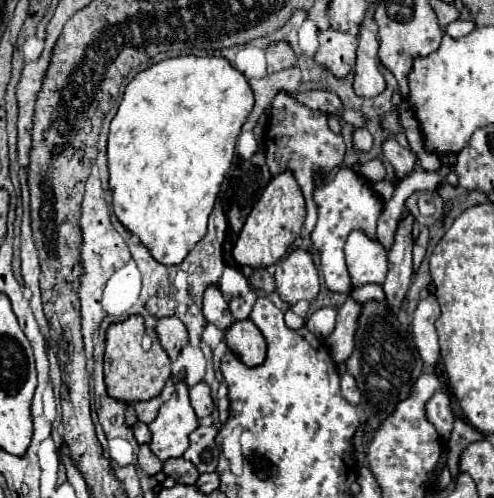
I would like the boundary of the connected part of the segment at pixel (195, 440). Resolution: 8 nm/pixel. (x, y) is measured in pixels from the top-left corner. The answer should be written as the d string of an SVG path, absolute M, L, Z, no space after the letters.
M197 427L189 435L191 445L183 457L191 461L199 473L209 473L209 471L215 471L217 467L217 457L221 451L215 443L215 435L217 435L215 427Z

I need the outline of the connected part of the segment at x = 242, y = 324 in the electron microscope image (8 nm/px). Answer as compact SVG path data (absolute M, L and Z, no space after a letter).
M251 319L235 321L225 331L225 343L247 367L257 367L265 361L267 341Z

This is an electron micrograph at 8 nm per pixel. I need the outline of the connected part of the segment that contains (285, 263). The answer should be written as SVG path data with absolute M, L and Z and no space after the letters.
M295 249L285 255L275 269L277 293L289 305L301 299L313 301L319 293L319 273L313 263L313 255L305 249Z

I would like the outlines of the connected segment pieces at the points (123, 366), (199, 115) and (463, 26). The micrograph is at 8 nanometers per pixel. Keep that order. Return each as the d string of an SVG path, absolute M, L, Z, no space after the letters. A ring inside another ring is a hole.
M131 315L125 321L109 325L105 347L105 383L111 397L121 399L125 403L153 399L161 393L169 377L171 377L171 359L159 345L157 333L145 327L145 319L141 315ZM145 333L153 339L153 347L149 351L141 349L141 339Z
M185 55L185 57L173 57L173 59L165 59L161 63L155 63L153 67L137 73L137 77L127 85L123 101L117 109L117 115L111 121L111 131L109 131L109 145L107 145L107 159L109 159L109 189L113 193L113 209L117 219L123 223L123 227L127 227L131 233L139 235L141 243L151 251L151 255L163 263L163 265L177 265L185 259L185 255L195 247L195 243L205 235L207 231L207 219L213 211L213 203L217 199L217 193L221 189L221 183L225 179L225 175L229 173L231 167L231 159L235 153L235 143L237 143L237 135L243 127L243 123L247 121L251 109L253 109L255 97L251 91L249 81L245 79L245 75L241 71L237 71L225 57L195 57L195 55Z
M467 19L467 21L453 21L453 23L447 25L445 35L457 39L457 37L465 37L465 35L469 35L473 29L475 29L475 23L469 21L469 19Z

